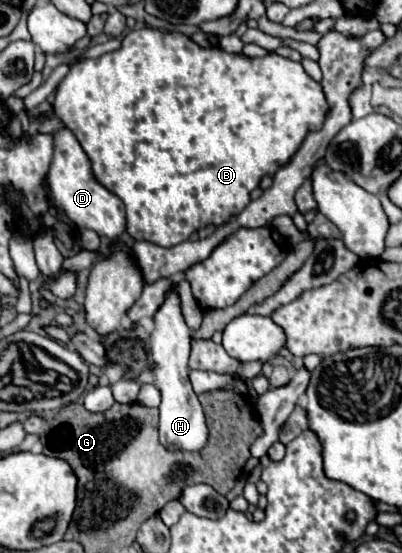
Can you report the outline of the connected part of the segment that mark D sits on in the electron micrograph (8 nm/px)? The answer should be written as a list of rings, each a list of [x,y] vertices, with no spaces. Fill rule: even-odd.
[[[68,128],[54,134],[54,160],[48,172],[48,186],[50,204],[58,212],[66,214],[78,228],[90,228],[110,240],[116,240],[126,230],[126,212],[122,200],[94,178],[92,164],[86,152]]]

